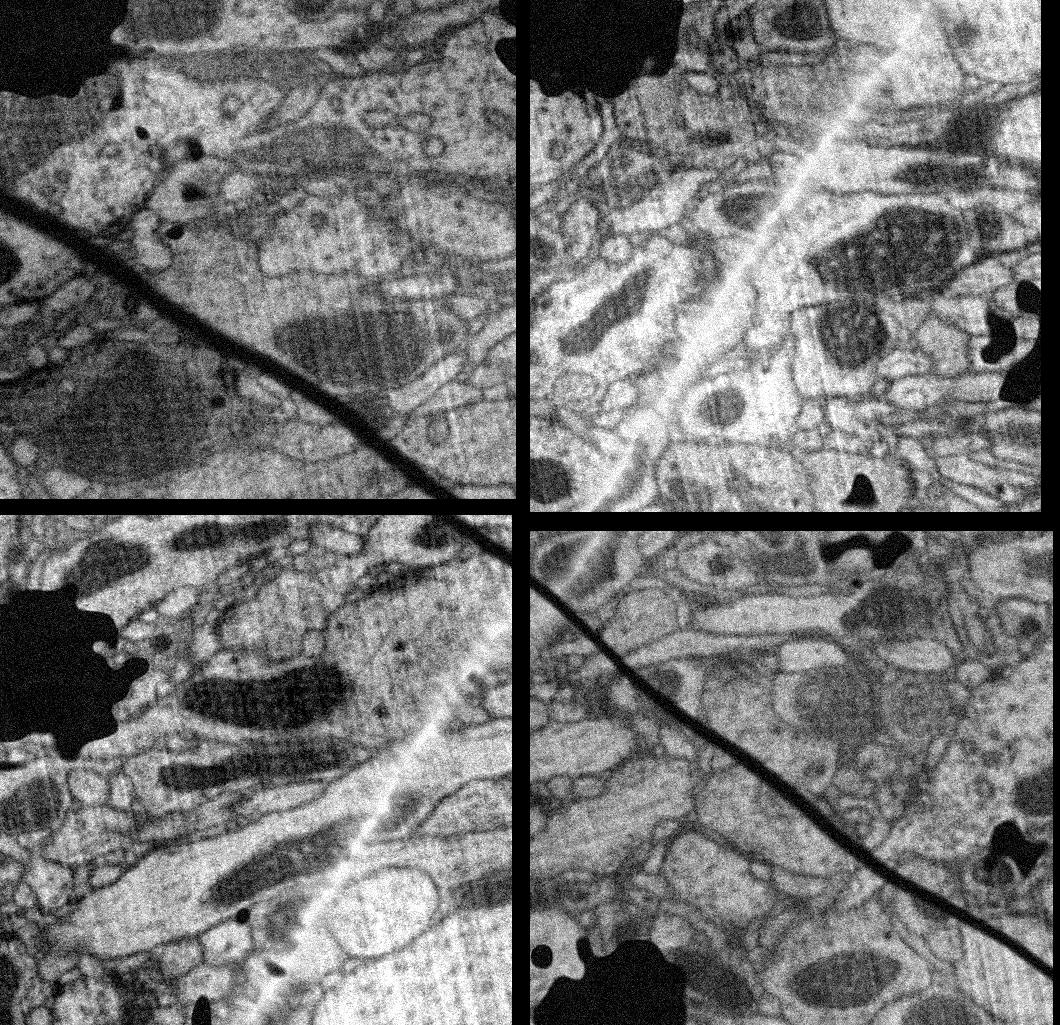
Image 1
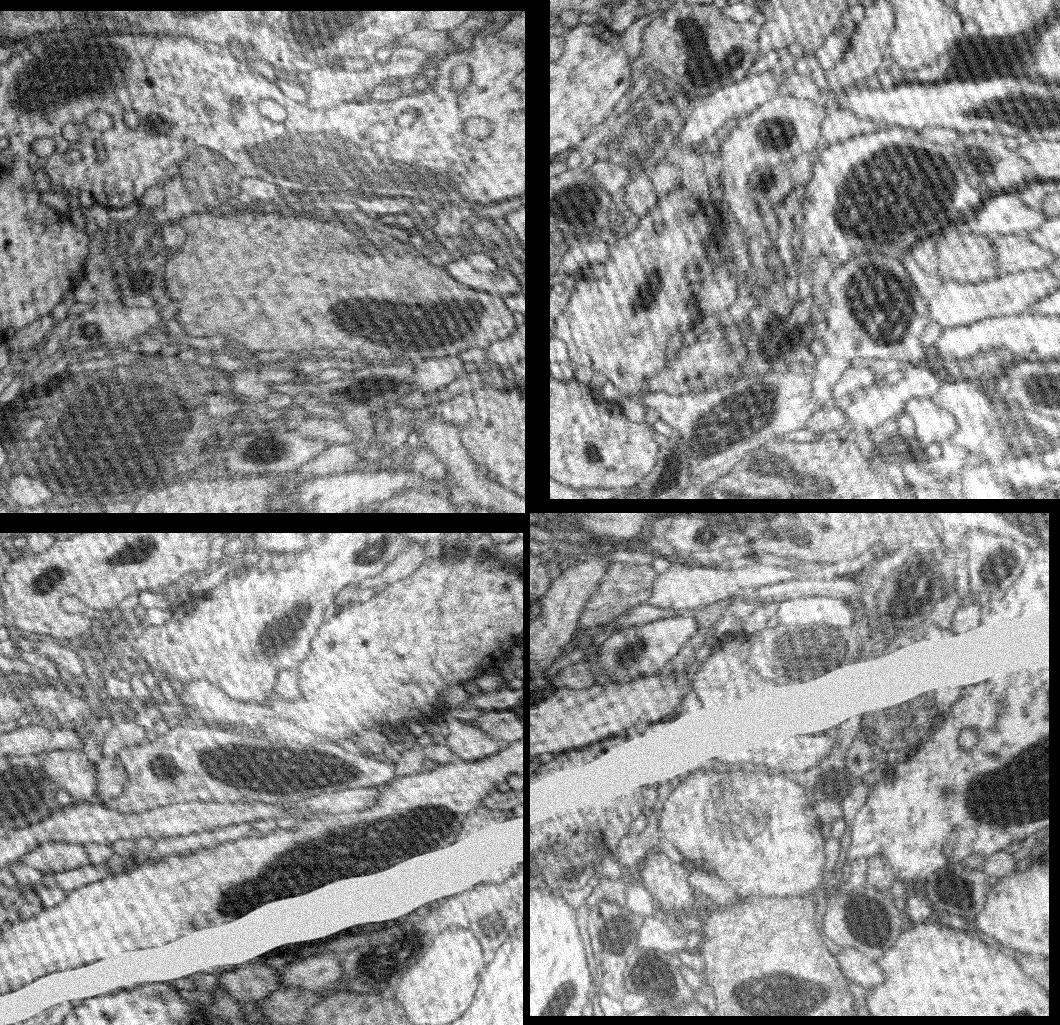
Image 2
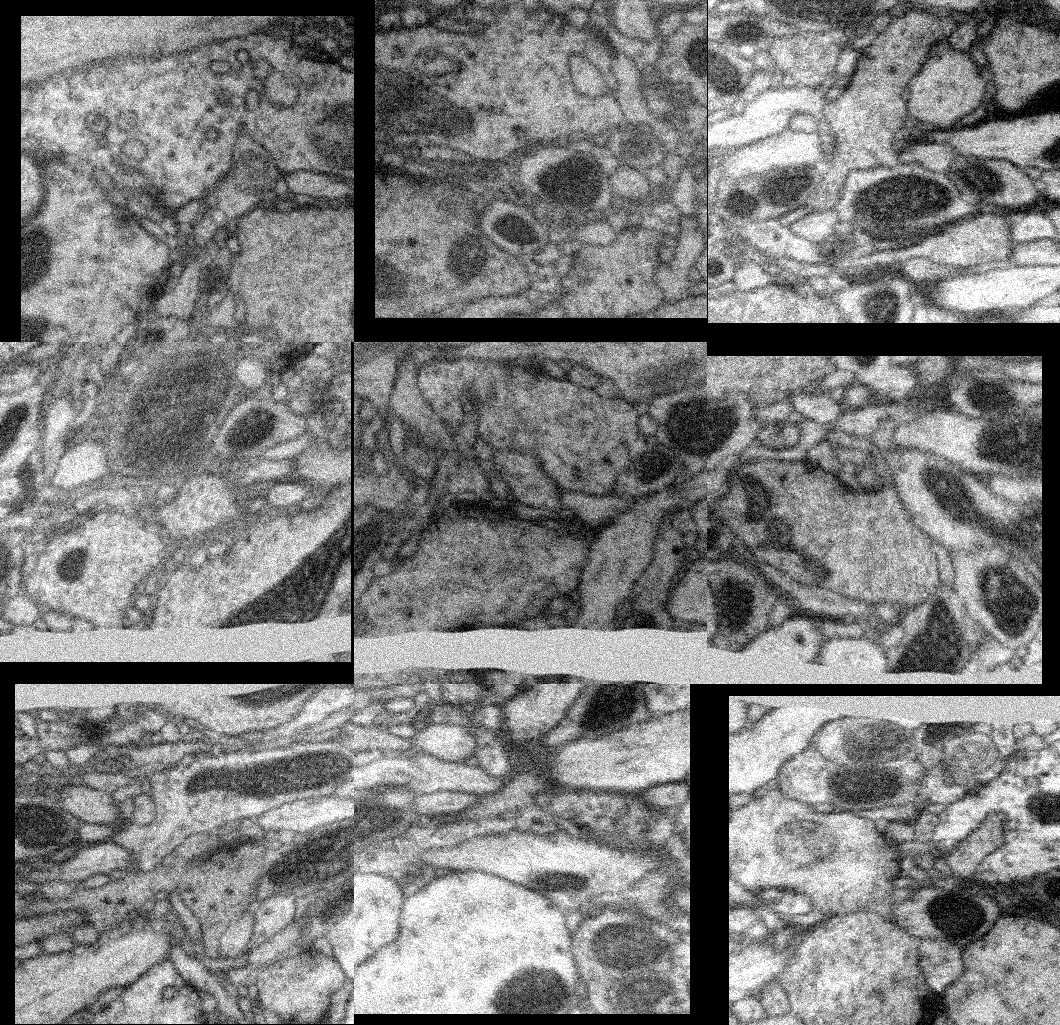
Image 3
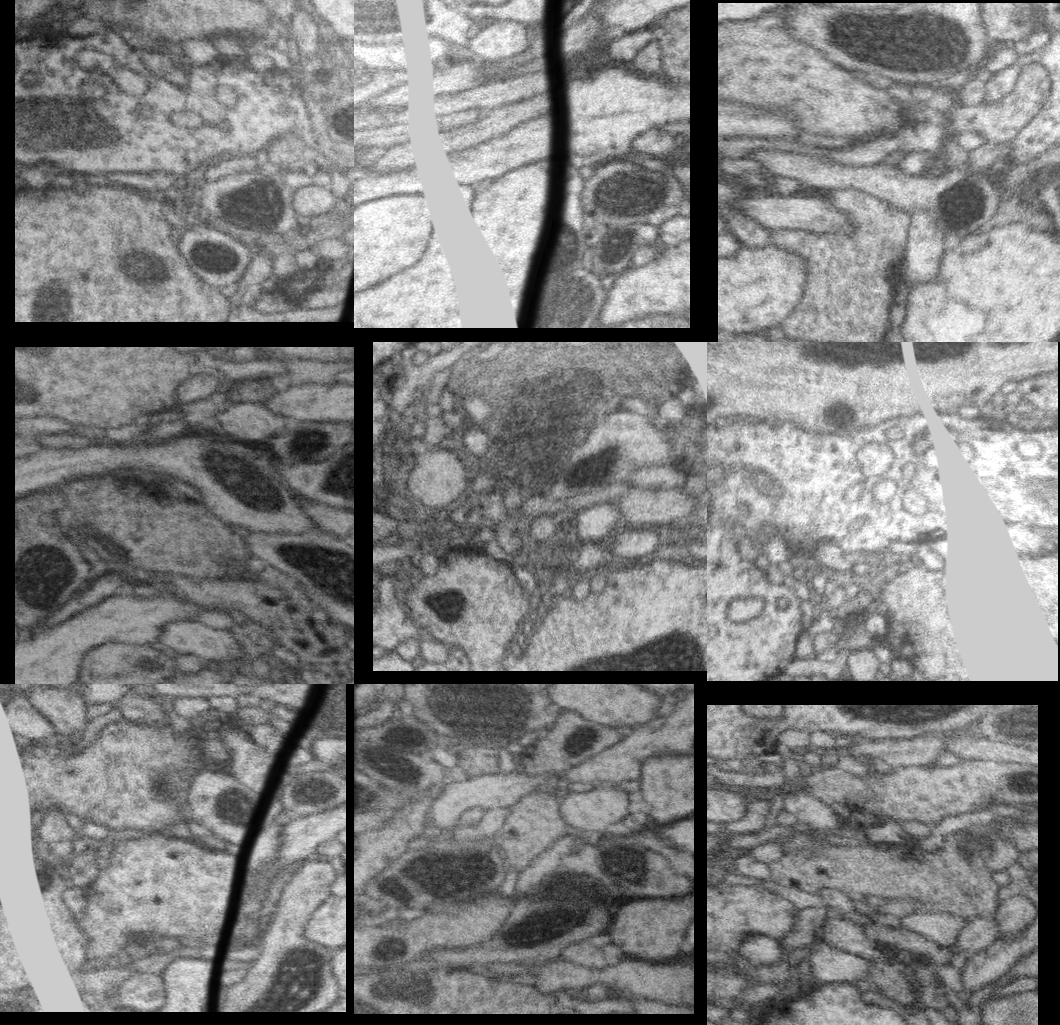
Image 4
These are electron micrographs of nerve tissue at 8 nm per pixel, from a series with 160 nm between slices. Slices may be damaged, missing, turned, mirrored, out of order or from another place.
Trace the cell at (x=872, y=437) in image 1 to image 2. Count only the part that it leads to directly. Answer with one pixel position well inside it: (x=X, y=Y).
(x=932, y=424)

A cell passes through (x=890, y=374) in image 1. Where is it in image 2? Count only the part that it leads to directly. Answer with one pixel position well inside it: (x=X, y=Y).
(x=956, y=304)

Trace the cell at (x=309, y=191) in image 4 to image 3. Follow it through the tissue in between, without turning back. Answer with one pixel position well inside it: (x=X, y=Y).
(x=628, y=183)

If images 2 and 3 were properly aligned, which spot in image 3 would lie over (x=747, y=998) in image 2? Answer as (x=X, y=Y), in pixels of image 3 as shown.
(x=832, y=1021)

